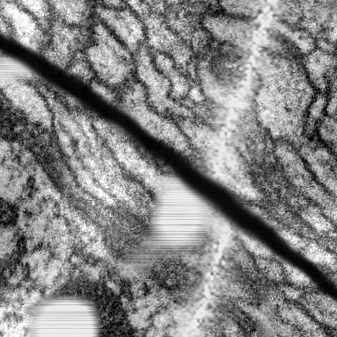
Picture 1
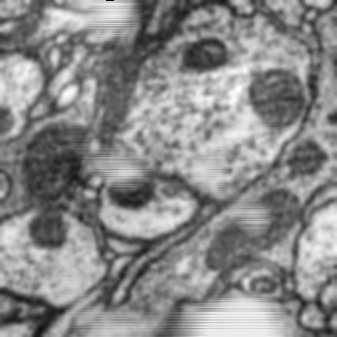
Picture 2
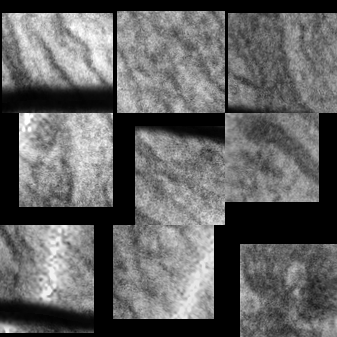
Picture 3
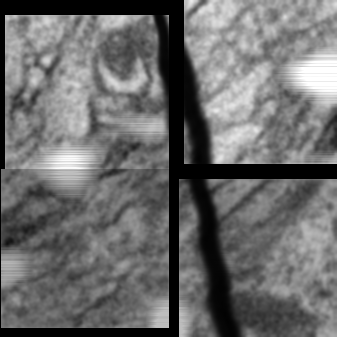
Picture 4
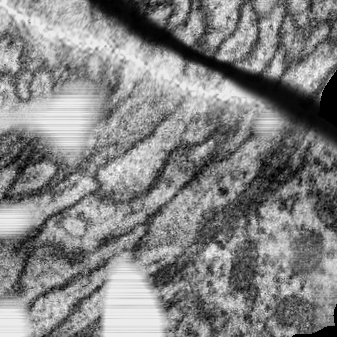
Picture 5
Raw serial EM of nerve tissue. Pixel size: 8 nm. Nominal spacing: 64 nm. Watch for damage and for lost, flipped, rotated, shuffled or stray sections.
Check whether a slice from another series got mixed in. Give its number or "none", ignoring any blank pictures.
2

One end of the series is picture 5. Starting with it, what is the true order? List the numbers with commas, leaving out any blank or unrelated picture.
5, 3, 4, 1

